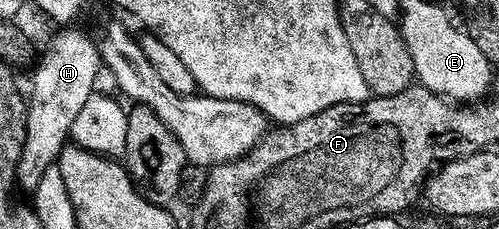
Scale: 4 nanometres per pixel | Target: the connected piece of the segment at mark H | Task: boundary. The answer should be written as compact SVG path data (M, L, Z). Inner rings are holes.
M76 27L58 32L37 62L32 97L28 99L27 139L16 175L17 184L28 190L28 193L35 192L45 170L59 160L74 120L95 94L100 69L102 73L104 67L99 46L94 39L92 41L84 32L76 30Z

